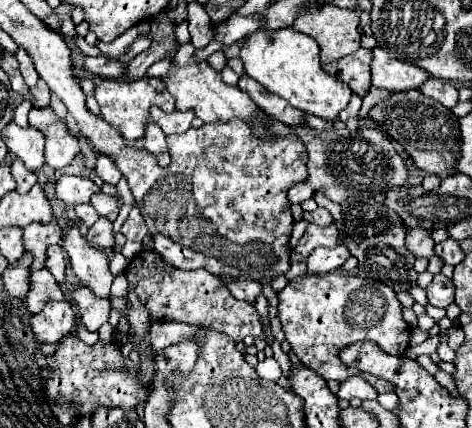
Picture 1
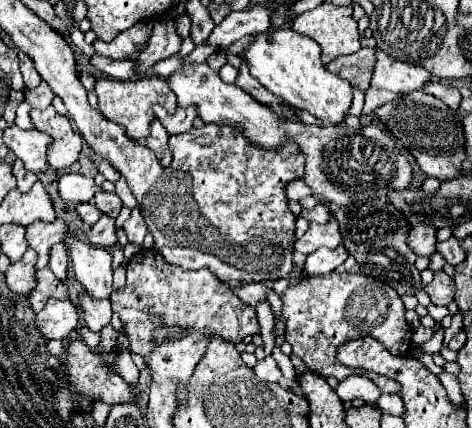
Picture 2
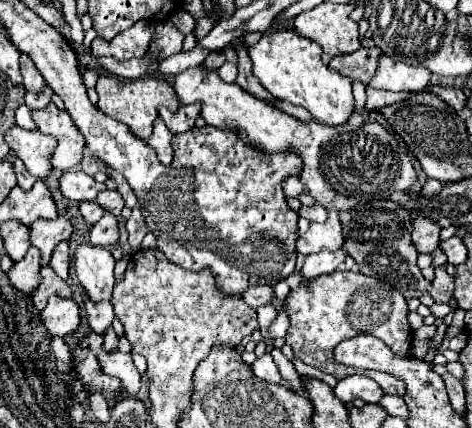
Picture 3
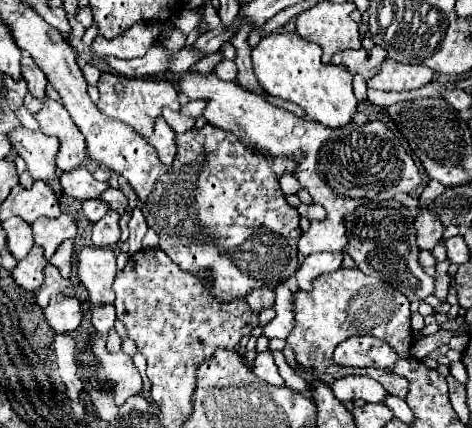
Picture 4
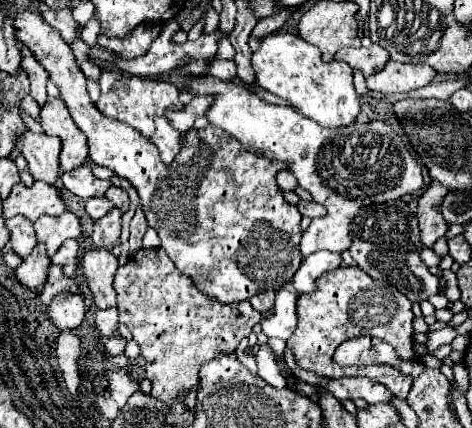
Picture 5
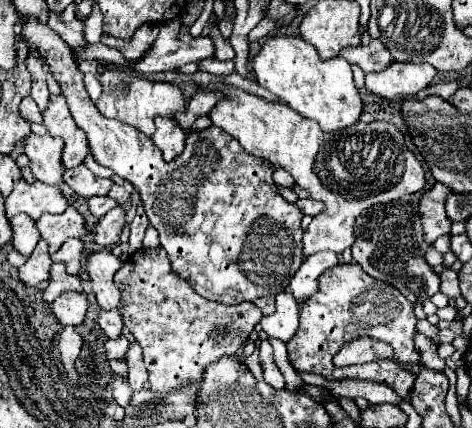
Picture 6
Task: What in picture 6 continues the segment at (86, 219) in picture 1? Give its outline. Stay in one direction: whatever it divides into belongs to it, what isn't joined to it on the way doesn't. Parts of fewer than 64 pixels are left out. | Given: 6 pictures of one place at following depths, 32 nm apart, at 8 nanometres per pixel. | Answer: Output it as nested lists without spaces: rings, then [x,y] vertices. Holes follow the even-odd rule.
[[[92,196],[90,200],[88,200],[88,210],[90,210],[90,214],[92,216],[96,216],[96,218],[102,218],[108,210],[112,210],[116,206],[116,202],[112,200],[112,198],[108,198],[108,196]]]

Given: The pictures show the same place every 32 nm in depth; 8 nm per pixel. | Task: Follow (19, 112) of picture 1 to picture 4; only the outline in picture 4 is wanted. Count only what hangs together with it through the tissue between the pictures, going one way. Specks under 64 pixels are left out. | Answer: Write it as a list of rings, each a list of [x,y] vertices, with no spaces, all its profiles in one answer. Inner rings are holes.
[[[20,106],[20,108],[16,110],[16,116],[18,116],[18,122],[20,122],[24,128],[28,128],[28,130],[38,130],[38,124],[34,122],[34,116],[32,116],[24,106]]]

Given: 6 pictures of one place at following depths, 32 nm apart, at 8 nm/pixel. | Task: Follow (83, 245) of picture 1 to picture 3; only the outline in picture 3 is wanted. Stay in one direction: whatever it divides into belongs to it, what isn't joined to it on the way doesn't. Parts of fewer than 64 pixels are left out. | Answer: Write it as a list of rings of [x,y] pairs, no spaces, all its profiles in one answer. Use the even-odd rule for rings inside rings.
[[[76,244],[72,258],[76,276],[90,300],[110,300],[114,282],[114,258],[110,250],[90,244]]]

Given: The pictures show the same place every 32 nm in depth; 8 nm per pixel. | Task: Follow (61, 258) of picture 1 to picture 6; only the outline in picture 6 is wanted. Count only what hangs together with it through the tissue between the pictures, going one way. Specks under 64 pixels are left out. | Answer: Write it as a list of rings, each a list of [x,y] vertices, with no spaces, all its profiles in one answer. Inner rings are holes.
[[[72,238],[62,244],[62,248],[52,256],[54,262],[64,262],[68,274],[78,274],[82,270],[82,240]]]

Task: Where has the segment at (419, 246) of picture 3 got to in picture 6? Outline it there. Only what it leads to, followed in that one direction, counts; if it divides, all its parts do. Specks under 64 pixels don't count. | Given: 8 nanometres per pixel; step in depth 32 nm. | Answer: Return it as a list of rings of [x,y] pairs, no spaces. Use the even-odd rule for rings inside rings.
[[[436,182],[420,198],[418,212],[420,212],[420,222],[422,222],[422,228],[424,228],[424,242],[426,244],[434,244],[436,238],[450,232],[452,222],[448,220],[448,216],[444,216],[444,200],[446,200],[448,192],[452,192],[452,190],[446,188],[444,184]]]

